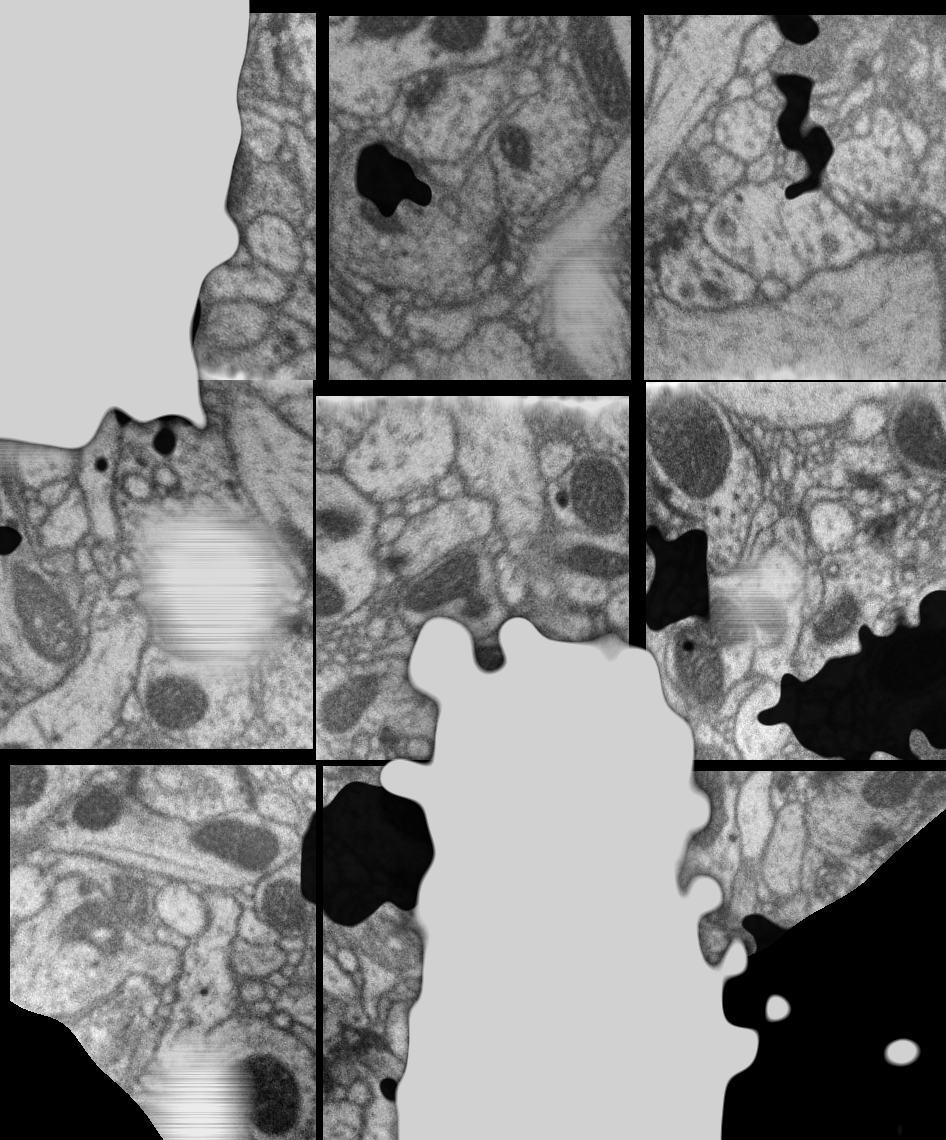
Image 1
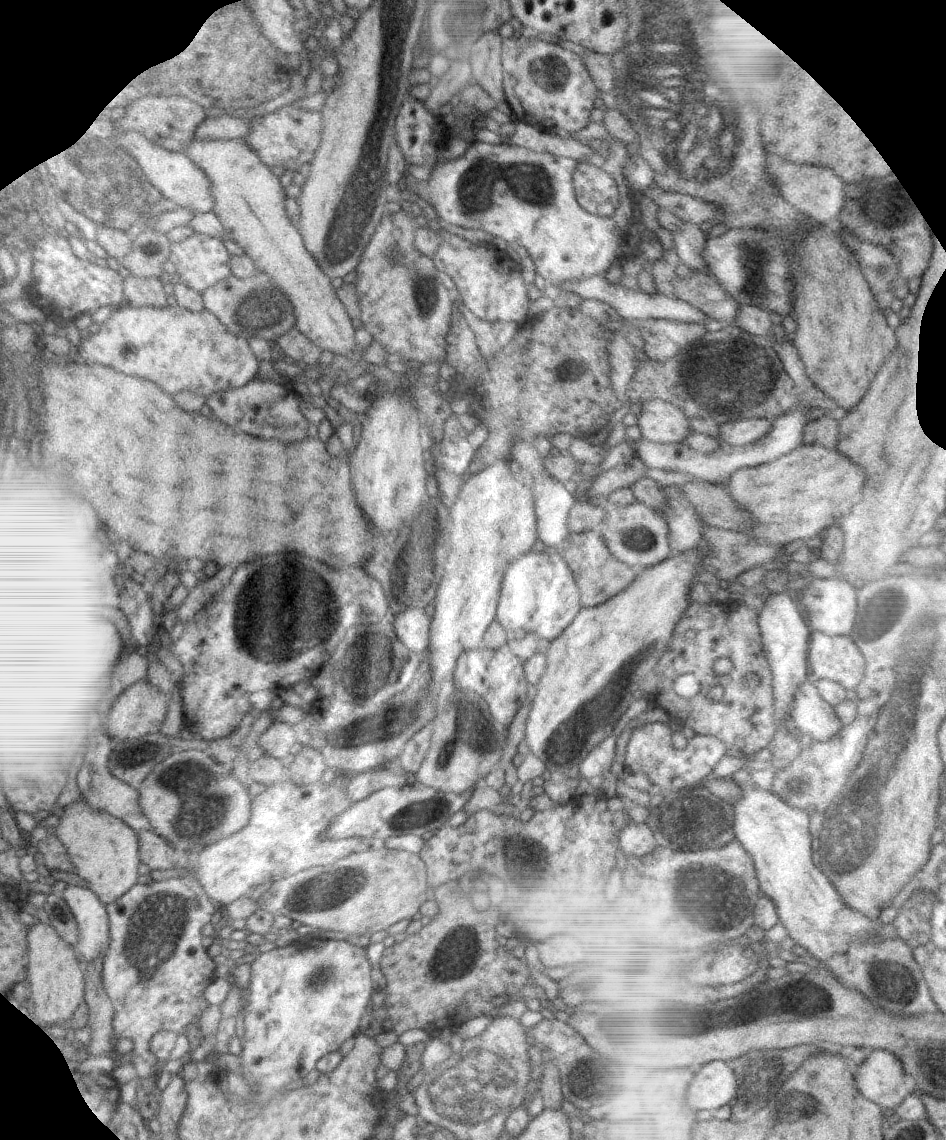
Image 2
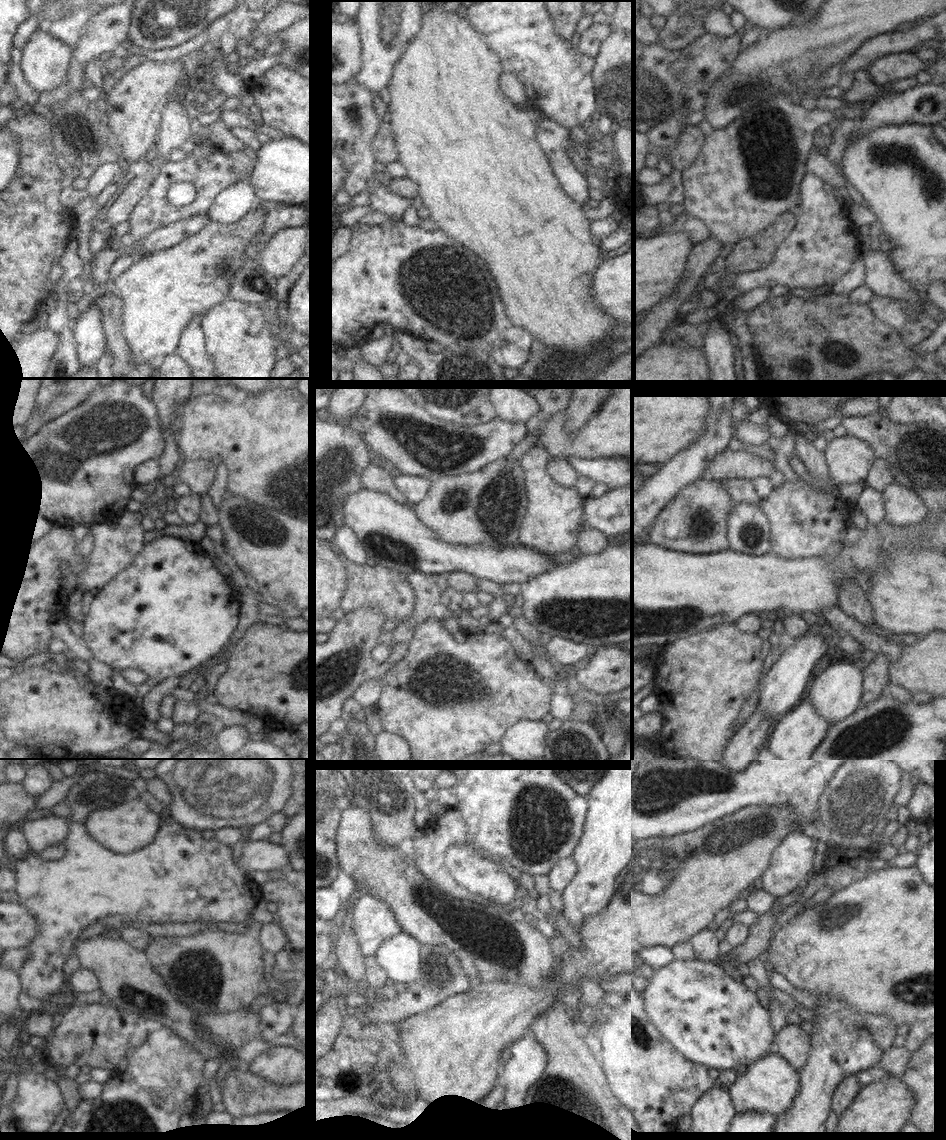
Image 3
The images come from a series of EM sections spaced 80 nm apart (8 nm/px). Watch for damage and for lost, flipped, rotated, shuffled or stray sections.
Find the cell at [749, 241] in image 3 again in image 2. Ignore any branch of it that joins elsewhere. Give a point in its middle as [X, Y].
[558, 382]

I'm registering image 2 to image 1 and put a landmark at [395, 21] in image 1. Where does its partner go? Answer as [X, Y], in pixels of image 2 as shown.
[533, 197]

